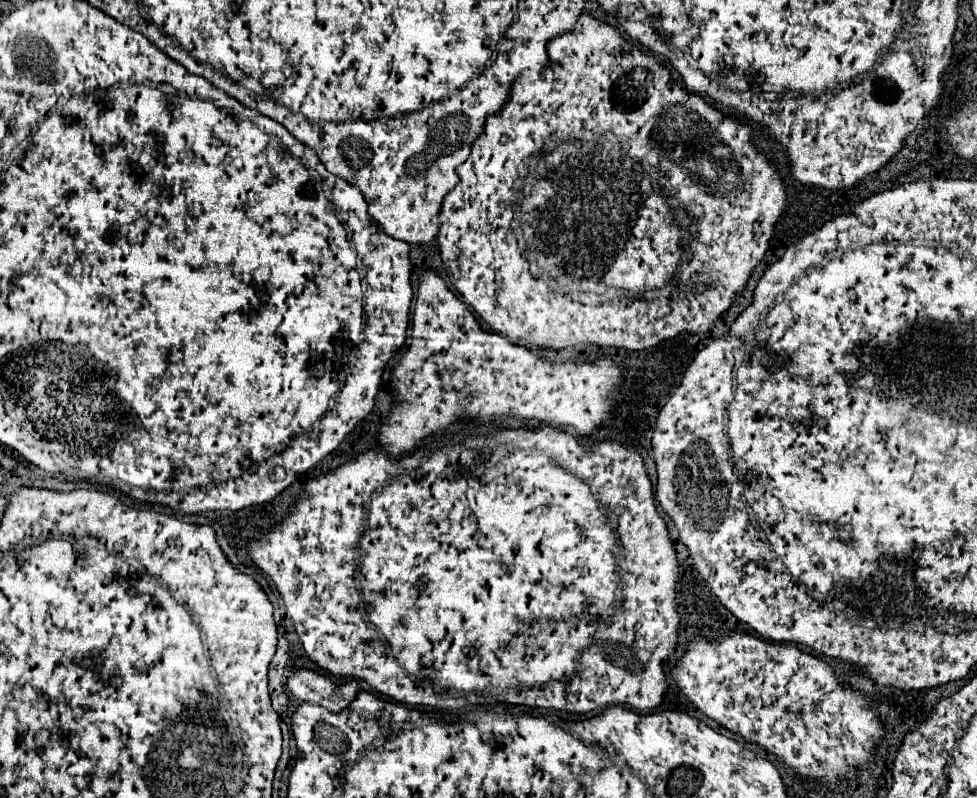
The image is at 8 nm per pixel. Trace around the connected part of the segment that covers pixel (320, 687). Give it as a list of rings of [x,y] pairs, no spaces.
[[[298,668],[288,678],[288,690],[300,702],[316,702],[330,712],[342,712],[358,692],[356,682],[334,682],[316,670]]]

